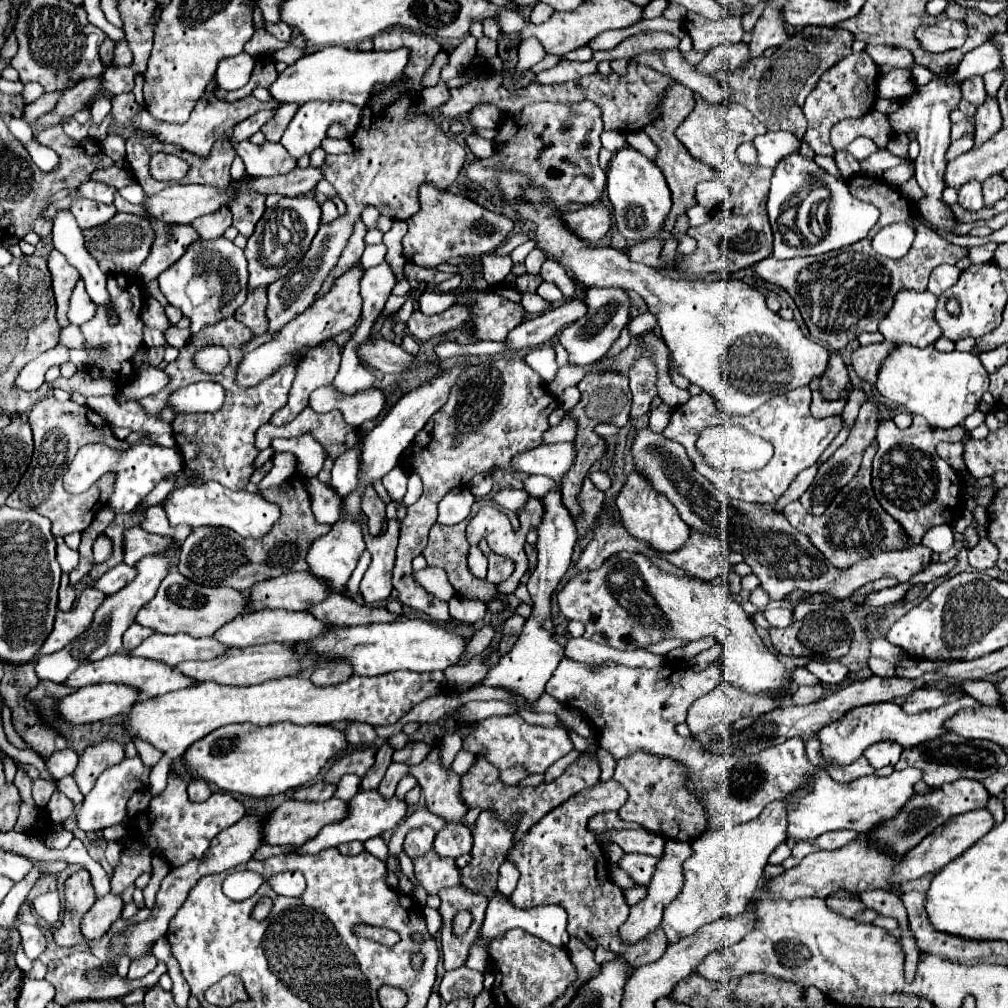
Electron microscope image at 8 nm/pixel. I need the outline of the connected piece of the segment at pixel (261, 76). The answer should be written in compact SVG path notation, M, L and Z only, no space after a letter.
M261 59L255 63L255 69L251 73L251 81L243 87L243 89L235 89L235 91L225 91L225 89L215 89L215 95L219 99L225 99L225 101L237 101L241 97L247 97L255 87L269 87L273 81L277 79L277 71L275 71L275 63L267 61L267 59Z

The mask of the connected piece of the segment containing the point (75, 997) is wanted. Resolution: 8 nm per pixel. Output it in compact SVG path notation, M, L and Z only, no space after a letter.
M73 953L69 957L63 957L63 959L57 959L57 961L51 961L49 963L49 971L45 975L45 979L55 987L55 997L53 1001L59 1003L61 1007L67 1007L69 1003L73 1001L89 1001L89 999L113 999L113 997L125 997L127 993L131 993L133 989L145 989L145 987L153 987L157 985L161 973L167 971L167 967L163 963L157 963L155 971L151 971L149 975L145 975L143 979L139 979L139 983L127 983L127 977L125 979L119 979L117 973L111 975L111 979L107 979L107 983L87 983L87 979L83 979L83 971L91 969L91 967L99 967L99 959L91 953Z

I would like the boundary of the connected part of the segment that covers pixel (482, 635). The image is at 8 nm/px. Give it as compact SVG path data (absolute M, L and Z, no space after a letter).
M491 625L481 627L481 629L471 637L471 641L467 643L467 647L465 647L465 651L463 651L463 657L459 659L459 663L457 663L457 665L465 665L465 663L469 663L475 655L483 653L483 651L487 649L487 645L491 643L493 635L495 635L495 631L493 631L493 627L491 627Z

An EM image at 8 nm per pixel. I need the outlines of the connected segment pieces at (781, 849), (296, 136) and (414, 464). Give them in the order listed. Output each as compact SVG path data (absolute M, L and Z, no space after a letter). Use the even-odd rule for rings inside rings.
M781 843L781 845L779 845L779 847L775 847L775 851L771 853L769 863L779 865L779 863L783 863L783 861L785 861L789 855L791 855L791 847L787 847L787 843Z
M311 101L311 103L305 103L299 107L299 111L295 113L293 121L287 125L283 137L281 137L281 145L289 151L289 155L293 159L299 159L303 155L309 155L313 149L321 147L321 141L327 137L327 129L333 125L333 123L339 123L341 127L345 127L347 131L347 139L353 137L355 129L359 127L359 121L361 121L361 109L351 105L351 103L335 103L335 101Z
M487 359L481 361L459 377L447 403L427 421L417 433L415 441L403 453L405 469L417 471L423 479L421 499L407 509L407 517L401 521L401 535L397 545L397 561L393 569L393 587L399 593L399 601L407 607L419 609L433 621L447 623L451 627L467 625L451 619L447 603L431 599L423 587L411 579L413 557L421 555L427 547L429 529L437 523L437 503L455 487L469 485L473 475L491 473L495 469L513 471L511 459L523 451L535 449L543 443L543 433L549 429L549 415L559 407L553 395L547 395L539 387L539 375L527 367L525 361ZM501 463L501 465L491 465Z

